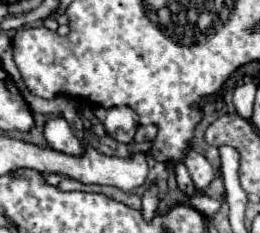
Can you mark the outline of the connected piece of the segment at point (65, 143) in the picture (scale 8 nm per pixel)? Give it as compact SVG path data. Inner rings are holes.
M53 117L45 123L45 139L53 149L57 149L61 153L69 153L69 155L83 153L83 147L75 139L75 135L71 133L71 129L63 117Z

